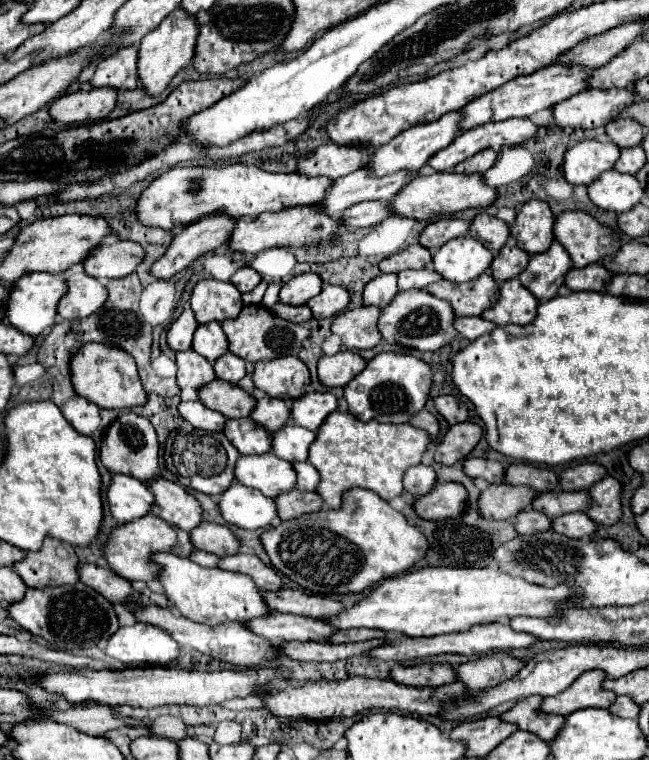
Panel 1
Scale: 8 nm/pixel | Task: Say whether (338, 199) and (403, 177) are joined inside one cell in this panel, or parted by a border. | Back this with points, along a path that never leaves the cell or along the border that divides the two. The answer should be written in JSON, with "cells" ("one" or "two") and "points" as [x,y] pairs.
{"cells":"one","points":[[381,193],[399,183]]}

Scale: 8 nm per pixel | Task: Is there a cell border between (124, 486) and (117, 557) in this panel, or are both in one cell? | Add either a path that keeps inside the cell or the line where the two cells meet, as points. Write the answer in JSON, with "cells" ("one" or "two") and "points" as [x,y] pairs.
{"cells":"two","points":[[118,524],[126,524],[138,520],[139,518],[146,517],[147,514],[152,513]]}

